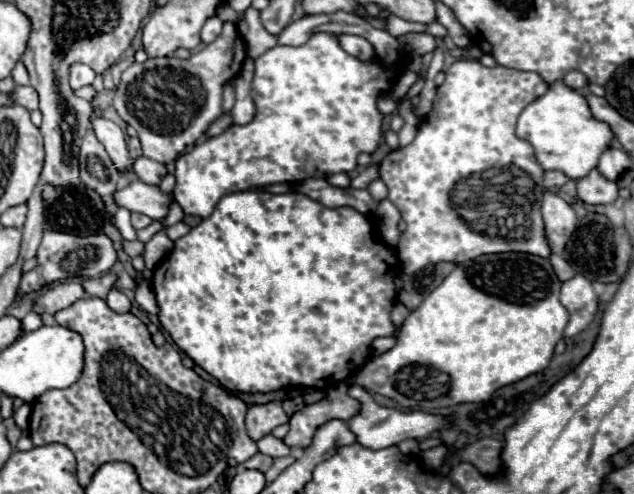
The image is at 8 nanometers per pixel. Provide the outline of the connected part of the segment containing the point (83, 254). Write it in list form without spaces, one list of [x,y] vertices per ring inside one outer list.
[[[46,230],[42,244],[36,252],[36,268],[30,272],[24,272],[16,290],[16,298],[22,298],[24,294],[30,294],[42,286],[50,286],[52,282],[68,280],[74,276],[84,276],[84,278],[98,278],[100,274],[108,272],[114,262],[116,262],[116,250],[106,234],[94,234],[94,236],[76,236],[76,234],[66,234],[66,232],[56,232],[56,230]]]

